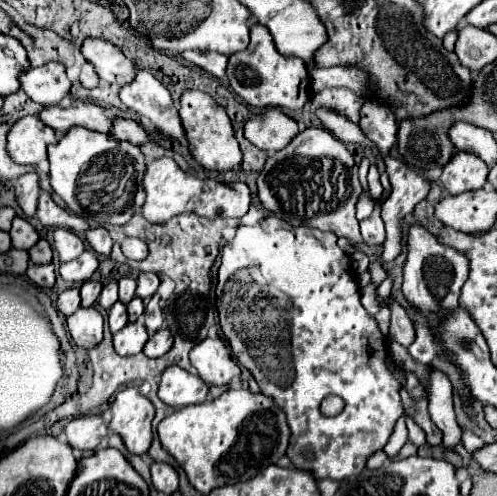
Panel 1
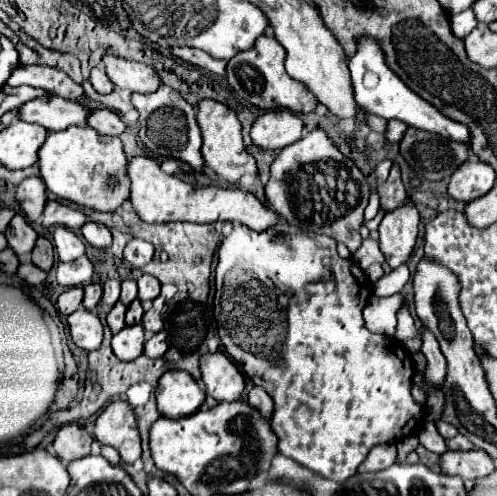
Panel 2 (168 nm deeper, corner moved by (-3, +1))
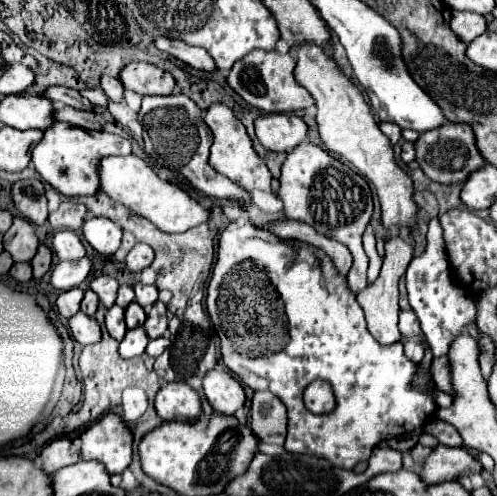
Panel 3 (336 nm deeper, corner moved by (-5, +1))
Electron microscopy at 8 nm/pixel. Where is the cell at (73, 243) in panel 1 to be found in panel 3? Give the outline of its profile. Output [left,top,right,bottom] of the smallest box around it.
[52,229,86,261]

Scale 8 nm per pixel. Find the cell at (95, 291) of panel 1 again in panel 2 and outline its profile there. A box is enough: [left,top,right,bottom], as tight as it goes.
[82,283,102,311]

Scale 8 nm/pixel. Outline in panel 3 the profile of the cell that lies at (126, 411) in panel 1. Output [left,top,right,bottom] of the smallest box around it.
[82,411,134,473]

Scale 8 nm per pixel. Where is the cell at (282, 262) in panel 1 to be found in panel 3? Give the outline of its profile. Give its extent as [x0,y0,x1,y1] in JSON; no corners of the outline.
[206,217,436,471]

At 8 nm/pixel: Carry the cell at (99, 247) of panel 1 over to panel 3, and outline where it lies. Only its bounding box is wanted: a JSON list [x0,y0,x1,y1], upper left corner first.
[82,217,122,255]

